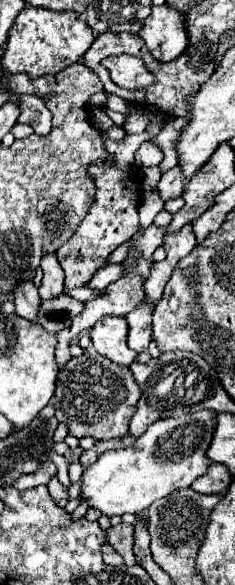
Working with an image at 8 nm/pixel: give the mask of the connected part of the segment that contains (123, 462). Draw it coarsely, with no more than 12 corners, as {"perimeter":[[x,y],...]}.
{"perimeter":[[213,410],[157,420],[81,476],[81,502],[141,514],[209,468]]}

